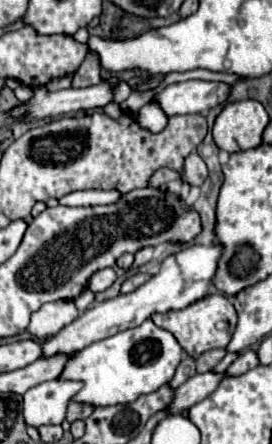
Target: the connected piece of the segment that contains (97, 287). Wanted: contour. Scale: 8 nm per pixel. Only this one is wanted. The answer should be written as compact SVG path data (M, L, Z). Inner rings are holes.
M103 268L103 270L97 270L93 276L91 276L91 280L89 280L89 290L91 292L103 292L103 290L107 290L113 282L115 282L115 278L117 278L117 274L115 274L115 270L113 268Z

